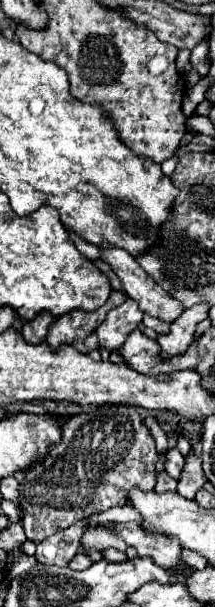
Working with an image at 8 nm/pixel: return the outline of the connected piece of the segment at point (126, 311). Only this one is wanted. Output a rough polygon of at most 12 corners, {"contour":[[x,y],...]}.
{"contour":[[138,302],[112,308],[96,330],[98,346],[118,350],[142,322]]}

